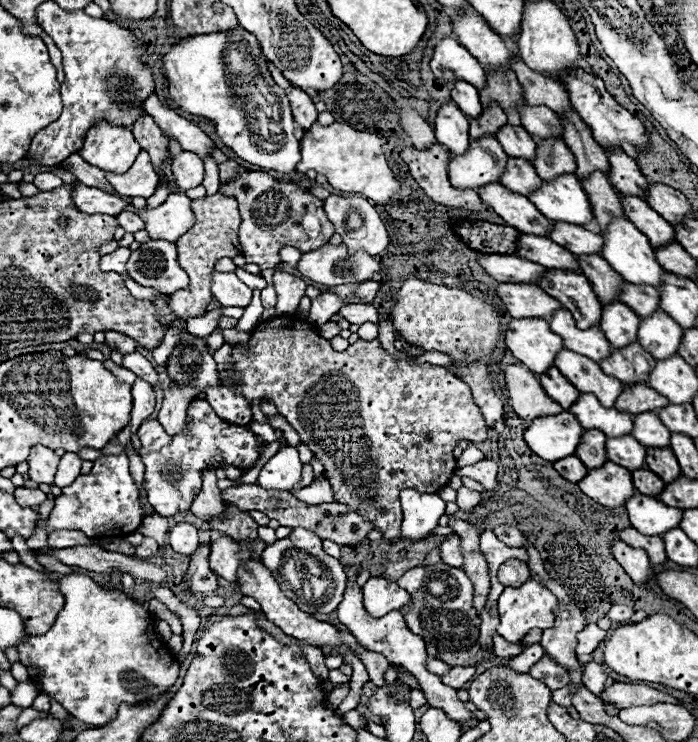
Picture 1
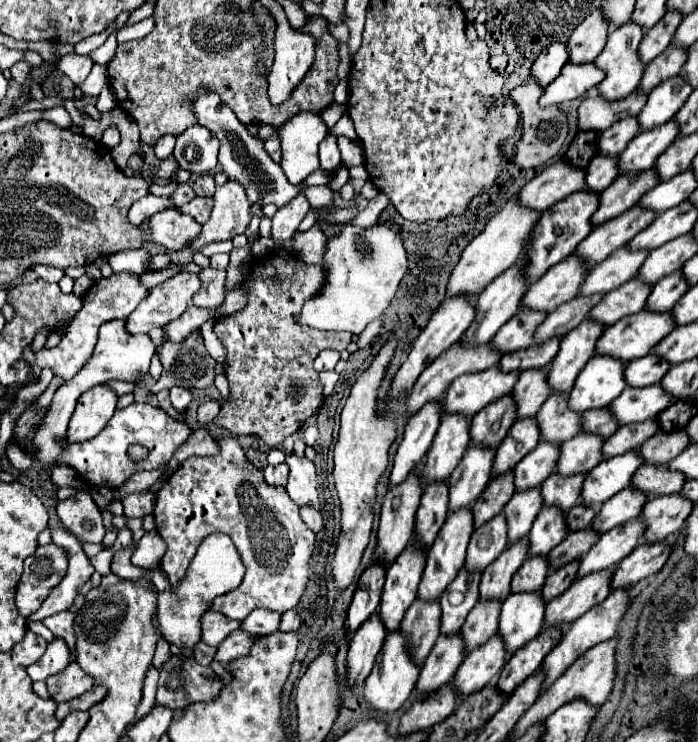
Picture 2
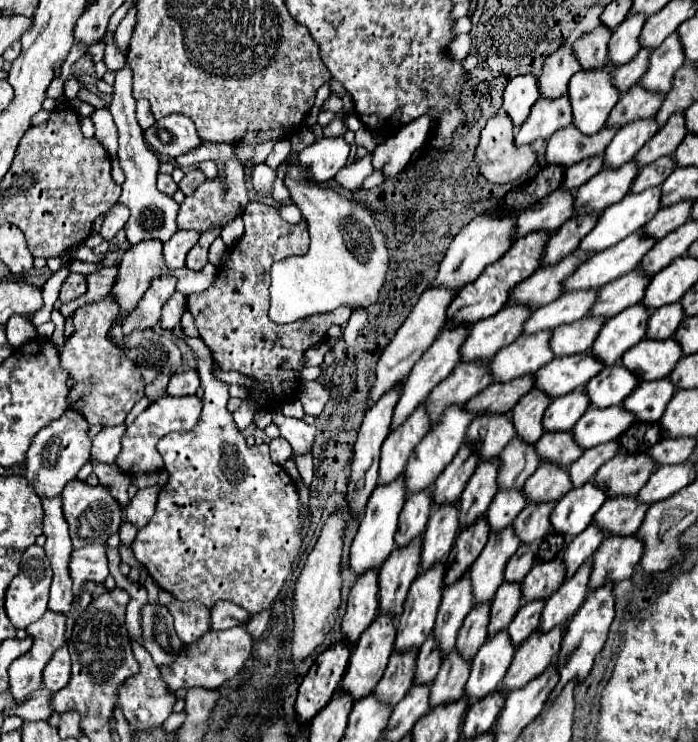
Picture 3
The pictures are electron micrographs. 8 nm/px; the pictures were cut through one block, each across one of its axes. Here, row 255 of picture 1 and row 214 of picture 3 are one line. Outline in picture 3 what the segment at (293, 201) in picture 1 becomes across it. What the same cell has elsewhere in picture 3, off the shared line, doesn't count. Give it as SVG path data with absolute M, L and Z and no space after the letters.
M250 202L244 208L242 220L244 236L236 246L236 254L242 256L242 264L236 266L230 252L228 262L226 266L220 266L214 284L200 294L188 296L188 310L192 306L200 338L212 350L218 366L222 370L236 370L250 376L270 398L276 400L276 404L280 404L284 398L296 394L300 370L304 368L304 352L326 338L328 326L344 326L352 310L348 310L348 306L340 306L332 310L332 314L312 314L312 318L304 318L288 326L276 326L268 318L270 266L290 254L304 254L304 250L308 250L308 224L304 218L298 224L290 224L280 218L274 206L264 202Z

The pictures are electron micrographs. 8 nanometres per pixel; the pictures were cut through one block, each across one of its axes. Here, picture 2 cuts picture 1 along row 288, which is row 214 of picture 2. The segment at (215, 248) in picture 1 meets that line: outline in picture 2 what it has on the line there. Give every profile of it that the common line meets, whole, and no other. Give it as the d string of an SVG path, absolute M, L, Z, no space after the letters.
M194 198L192 202L180 206L178 210L182 214L190 214L192 218L196 218L196 222L204 224L210 218L210 212L212 212L212 198Z

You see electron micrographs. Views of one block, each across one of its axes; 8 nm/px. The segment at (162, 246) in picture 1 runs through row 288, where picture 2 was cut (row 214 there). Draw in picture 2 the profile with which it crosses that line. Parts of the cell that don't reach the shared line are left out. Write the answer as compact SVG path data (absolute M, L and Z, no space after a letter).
M176 208L154 214L150 220L146 220L146 224L152 240L170 252L186 250L188 242L200 234L200 224L188 214L180 214Z

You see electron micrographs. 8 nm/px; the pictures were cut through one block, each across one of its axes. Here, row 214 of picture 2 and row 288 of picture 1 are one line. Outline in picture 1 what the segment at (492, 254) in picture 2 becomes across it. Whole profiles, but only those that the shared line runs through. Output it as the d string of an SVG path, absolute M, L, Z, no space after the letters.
M506 282L506 284L496 286L496 294L504 302L510 316L514 318L528 318L528 316L546 318L558 308L562 308L560 302L556 302L554 298L548 298L544 290L532 284Z

